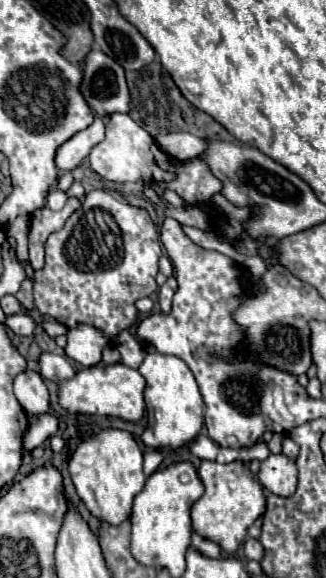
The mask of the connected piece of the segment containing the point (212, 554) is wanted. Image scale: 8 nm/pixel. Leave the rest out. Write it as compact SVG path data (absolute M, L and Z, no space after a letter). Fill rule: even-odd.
M193 532L193 548L197 548L201 554L209 556L209 558L219 558L221 556L221 546L213 540L207 540L203 536L199 536L197 532Z

